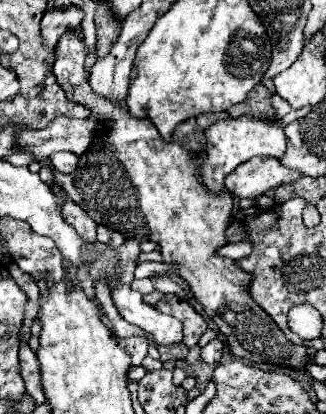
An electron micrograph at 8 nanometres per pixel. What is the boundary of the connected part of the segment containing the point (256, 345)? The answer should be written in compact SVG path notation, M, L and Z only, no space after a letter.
M66 30L62 34L54 54L54 74L66 96L72 102L86 106L90 118L110 122L110 128L94 134L94 142L90 150L80 156L76 172L58 172L49 158L41 160L40 165L52 168L55 180L82 210L90 214L90 218L94 218L94 222L126 234L126 238L152 240L162 248L164 262L180 264L178 276L188 282L196 300L228 338L234 356L252 364L270 362L304 370L310 350L286 340L276 322L256 306L248 294L250 274L238 270L234 260L218 258L214 254L216 248L224 246L224 230L232 216L232 194L214 194L202 184L200 166L206 140L204 130L196 126L196 118L178 124L172 140L164 142L149 119L134 118L128 106L122 108L118 102L94 94L90 88L90 72L86 70L90 52L76 30Z

